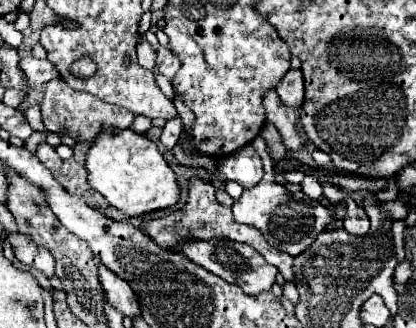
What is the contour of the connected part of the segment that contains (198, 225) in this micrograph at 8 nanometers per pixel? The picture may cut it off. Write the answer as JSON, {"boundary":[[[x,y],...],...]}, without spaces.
{"boundary":[[[190,178],[188,182],[188,202],[182,210],[178,212],[172,212],[170,216],[162,216],[162,218],[154,218],[154,220],[146,220],[146,224],[140,226],[140,230],[152,238],[158,246],[162,246],[164,250],[174,250],[174,252],[180,252],[182,244],[186,242],[196,242],[196,240],[210,240],[210,238],[226,238],[226,240],[232,240],[232,242],[244,242],[244,244],[250,244],[254,246],[264,258],[266,262],[274,264],[280,274],[284,276],[284,280],[288,282],[294,282],[294,270],[292,270],[292,256],[290,254],[282,254],[278,248],[270,246],[266,242],[266,238],[262,238],[262,234],[258,234],[258,230],[254,230],[254,226],[246,226],[246,224],[238,224],[234,218],[232,218],[232,212],[228,206],[222,206],[216,196],[214,196],[214,184],[212,182],[206,182],[202,178]]]}

